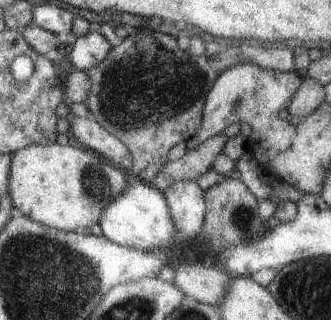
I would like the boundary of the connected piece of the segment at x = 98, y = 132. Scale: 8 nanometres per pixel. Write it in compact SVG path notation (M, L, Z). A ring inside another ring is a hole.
M69 116L69 130L67 134L75 137L77 145L85 150L95 151L103 157L107 157L115 167L121 167L121 170L129 172L131 160L128 148L109 135L105 129L101 129L95 121L87 117Z

